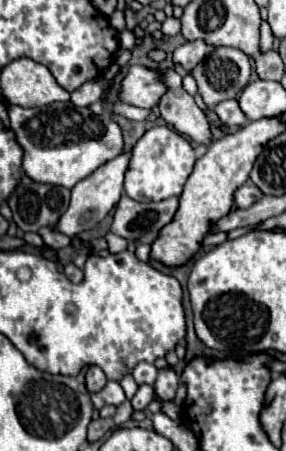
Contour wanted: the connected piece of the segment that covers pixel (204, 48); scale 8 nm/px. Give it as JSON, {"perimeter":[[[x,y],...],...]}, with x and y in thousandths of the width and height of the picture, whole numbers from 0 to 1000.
{"perimeter":[[[682,89],[682,93],[647,93],[605,115],[605,137],[640,146],[647,155],[675,155],[710,129],[724,129],[745,115],[745,102],[724,98],[717,89]]]}

